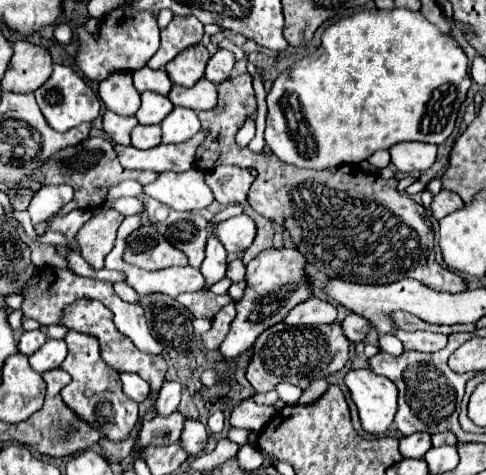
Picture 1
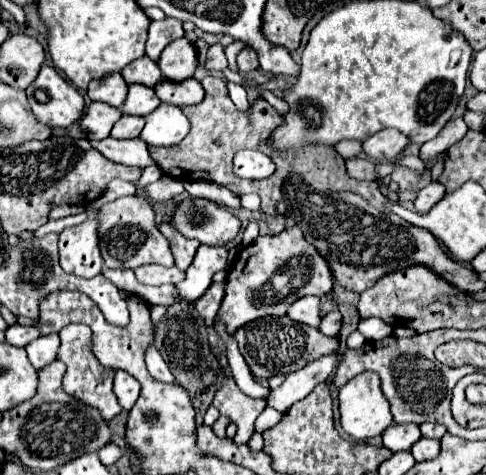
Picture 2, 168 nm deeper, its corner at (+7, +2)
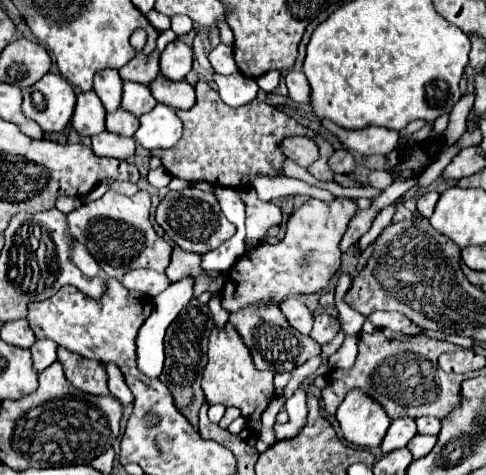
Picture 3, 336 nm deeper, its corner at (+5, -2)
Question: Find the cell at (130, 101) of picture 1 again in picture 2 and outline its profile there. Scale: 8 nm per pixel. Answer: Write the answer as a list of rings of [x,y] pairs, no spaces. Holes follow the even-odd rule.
[[[108,74],[100,80],[92,80],[88,86],[90,100],[106,102],[114,108],[120,108],[124,104],[126,94],[128,94],[128,84],[124,82],[122,74]]]

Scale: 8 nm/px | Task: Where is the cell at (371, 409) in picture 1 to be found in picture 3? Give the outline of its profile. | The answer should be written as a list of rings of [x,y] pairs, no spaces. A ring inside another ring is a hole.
[[[358,390],[346,394],[344,402],[336,410],[336,418],[344,438],[362,448],[380,446],[390,426],[390,418],[384,414],[382,406]]]

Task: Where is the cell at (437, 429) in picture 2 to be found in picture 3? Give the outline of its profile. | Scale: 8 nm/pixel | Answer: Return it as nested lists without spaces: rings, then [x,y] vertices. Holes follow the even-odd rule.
[[[422,416],[422,418],[416,418],[416,426],[418,426],[420,434],[438,434],[440,420],[430,418],[430,416]]]

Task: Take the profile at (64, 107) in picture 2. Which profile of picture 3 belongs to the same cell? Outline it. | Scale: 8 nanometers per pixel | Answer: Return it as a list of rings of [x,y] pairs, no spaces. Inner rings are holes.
[[[46,74],[34,86],[22,90],[22,112],[28,118],[32,118],[44,132],[62,132],[74,114],[74,106],[76,106],[76,92],[72,84],[66,82],[66,78],[62,78],[60,74]]]

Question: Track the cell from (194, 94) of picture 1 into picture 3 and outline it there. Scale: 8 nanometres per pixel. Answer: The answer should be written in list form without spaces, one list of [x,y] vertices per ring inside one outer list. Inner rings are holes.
[[[162,74],[148,86],[152,96],[160,102],[160,104],[166,104],[174,110],[178,108],[192,108],[194,102],[196,102],[196,92],[194,92],[194,86],[188,84],[186,80],[182,82],[170,82],[168,78],[164,78]]]

